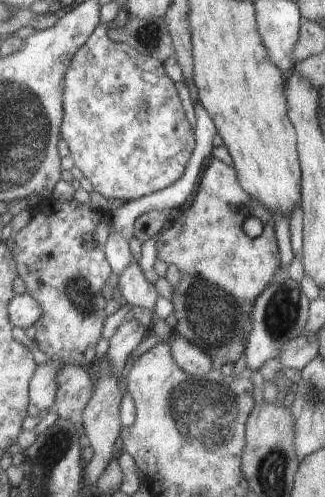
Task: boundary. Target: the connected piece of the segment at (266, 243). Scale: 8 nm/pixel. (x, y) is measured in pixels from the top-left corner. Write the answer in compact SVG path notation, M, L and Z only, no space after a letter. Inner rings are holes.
M213 158L199 181L191 207L173 216L168 226L156 237L155 244L157 257L168 265L178 267L181 275L179 285L174 287L172 301L178 321L174 331L203 349L211 357L214 369L219 370L225 364L233 366L245 349L243 337L247 335L248 327L251 328L249 319L252 318L253 303L280 271L281 257L272 212L241 187L235 168L230 163L225 165L220 159ZM240 205L249 209L247 217L257 217L263 223L264 229L260 236L250 238L244 233L242 225L245 217L238 212Z

